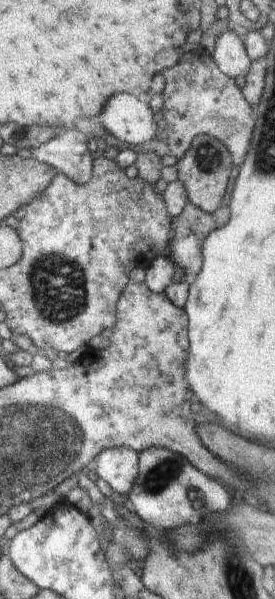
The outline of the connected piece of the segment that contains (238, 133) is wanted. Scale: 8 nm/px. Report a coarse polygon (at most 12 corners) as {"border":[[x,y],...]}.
{"border":[[201,46],[165,78],[170,156],[210,135],[241,166],[255,108]]}

